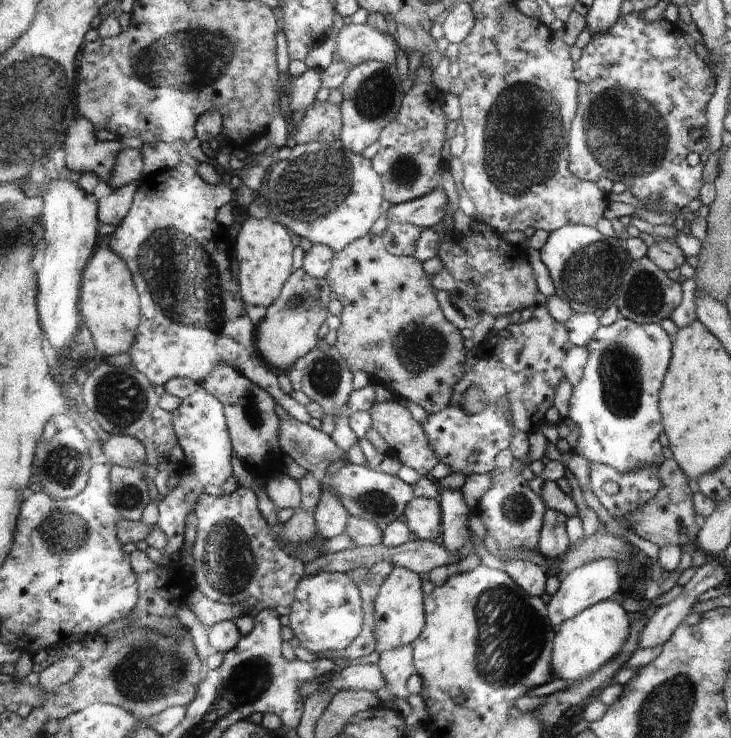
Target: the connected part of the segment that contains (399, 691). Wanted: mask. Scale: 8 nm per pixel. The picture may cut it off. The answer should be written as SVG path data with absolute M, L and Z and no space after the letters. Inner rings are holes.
M403 646L403 648L393 648L393 650L385 650L379 654L379 662L381 666L381 676L383 680L387 680L387 690L395 694L395 698L405 700L407 698L407 690L405 690L405 680L413 674L413 648Z

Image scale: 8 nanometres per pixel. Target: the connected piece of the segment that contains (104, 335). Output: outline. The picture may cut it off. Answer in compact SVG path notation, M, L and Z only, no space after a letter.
M101 244L85 268L85 280L81 288L81 314L83 324L91 330L91 340L95 342L99 356L109 358L113 354L127 354L133 348L137 330L143 324L141 294L129 264L109 244Z

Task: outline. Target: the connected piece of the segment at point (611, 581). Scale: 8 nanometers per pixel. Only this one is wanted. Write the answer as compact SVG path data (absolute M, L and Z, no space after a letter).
M595 560L595 562L587 562L579 568L575 568L573 572L569 572L567 576L561 576L561 584L557 588L557 592L551 596L549 604L549 622L553 628L557 628L559 624L563 624L565 620L577 616L579 612L583 612L585 608L591 608L593 604L599 604L603 600L611 600L619 596L619 588L621 588L621 576L617 570L617 562L613 560Z

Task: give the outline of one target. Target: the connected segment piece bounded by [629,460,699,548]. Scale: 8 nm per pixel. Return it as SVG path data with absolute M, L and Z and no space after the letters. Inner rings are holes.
M665 460L665 464L657 466L657 478L661 482L661 488L659 492L637 512L633 512L629 516L631 520L631 530L639 536L639 538L645 538L649 542L653 542L655 546L669 546L669 544L675 544L675 546L687 546L695 536L697 536L697 524L693 522L693 496L691 496L691 490L687 488L687 476L685 472L679 468L679 464L675 460Z

